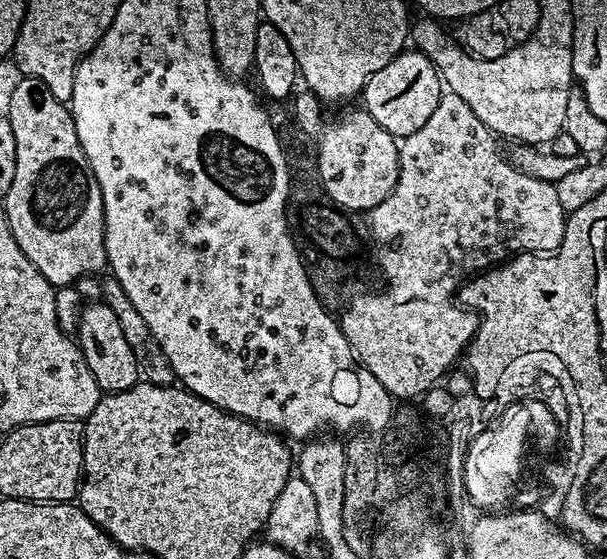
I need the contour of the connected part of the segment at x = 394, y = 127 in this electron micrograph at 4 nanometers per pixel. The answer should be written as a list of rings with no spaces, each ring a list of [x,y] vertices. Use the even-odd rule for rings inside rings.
[[[406,48],[396,54],[386,68],[378,68],[378,72],[368,77],[362,91],[362,106],[371,118],[386,128],[386,132],[403,140],[430,120],[443,93],[443,79],[433,62],[421,50]]]

